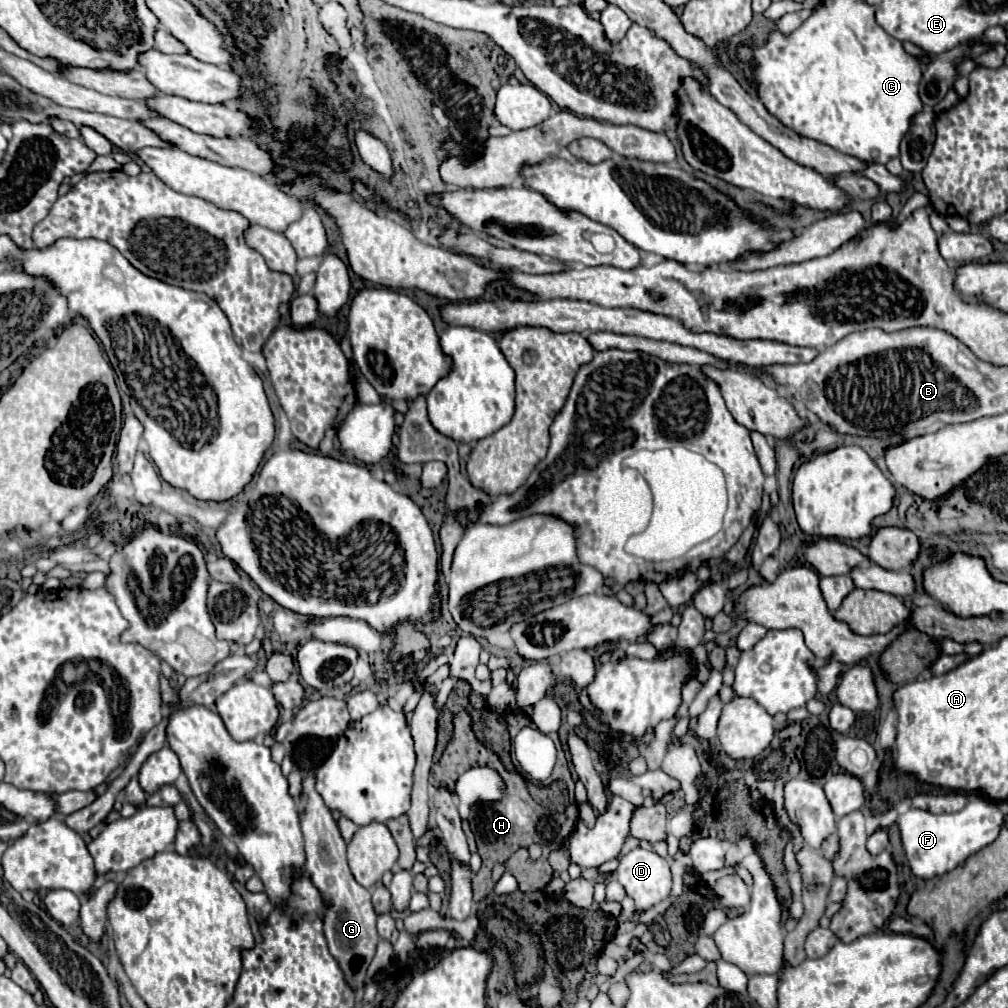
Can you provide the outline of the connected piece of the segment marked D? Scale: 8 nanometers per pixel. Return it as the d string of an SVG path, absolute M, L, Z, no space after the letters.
M634 848L618 864L618 882L634 900L638 910L648 910L666 900L672 890L668 860L652 850Z

